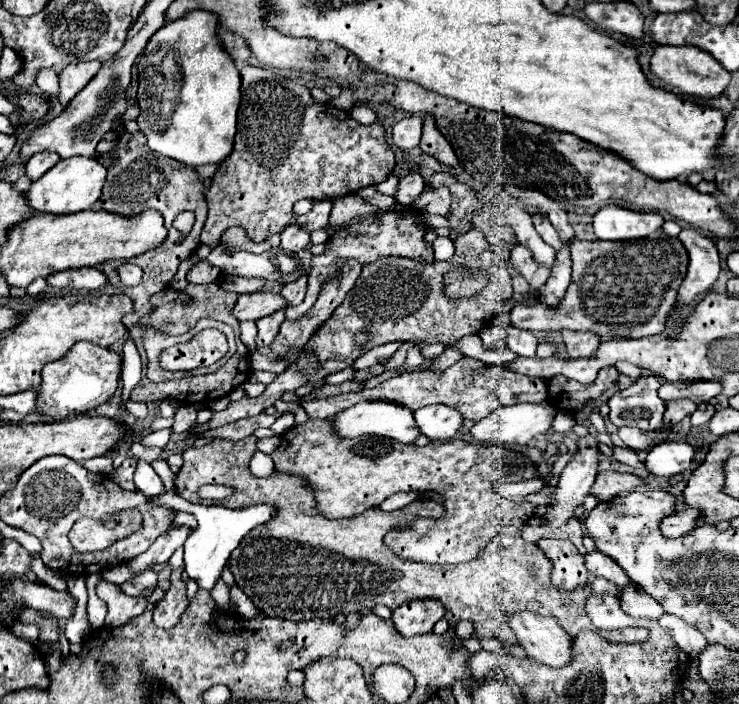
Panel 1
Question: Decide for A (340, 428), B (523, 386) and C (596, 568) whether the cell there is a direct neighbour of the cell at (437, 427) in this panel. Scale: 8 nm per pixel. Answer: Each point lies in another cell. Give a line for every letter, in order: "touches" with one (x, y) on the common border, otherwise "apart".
A: touches (415, 423)
B: touches (443, 405)
C: apart

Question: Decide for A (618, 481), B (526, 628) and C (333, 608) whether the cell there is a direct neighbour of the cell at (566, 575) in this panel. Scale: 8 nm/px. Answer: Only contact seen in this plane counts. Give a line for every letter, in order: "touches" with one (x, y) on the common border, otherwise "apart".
A: apart
B: apart
C: touches (552, 569)

